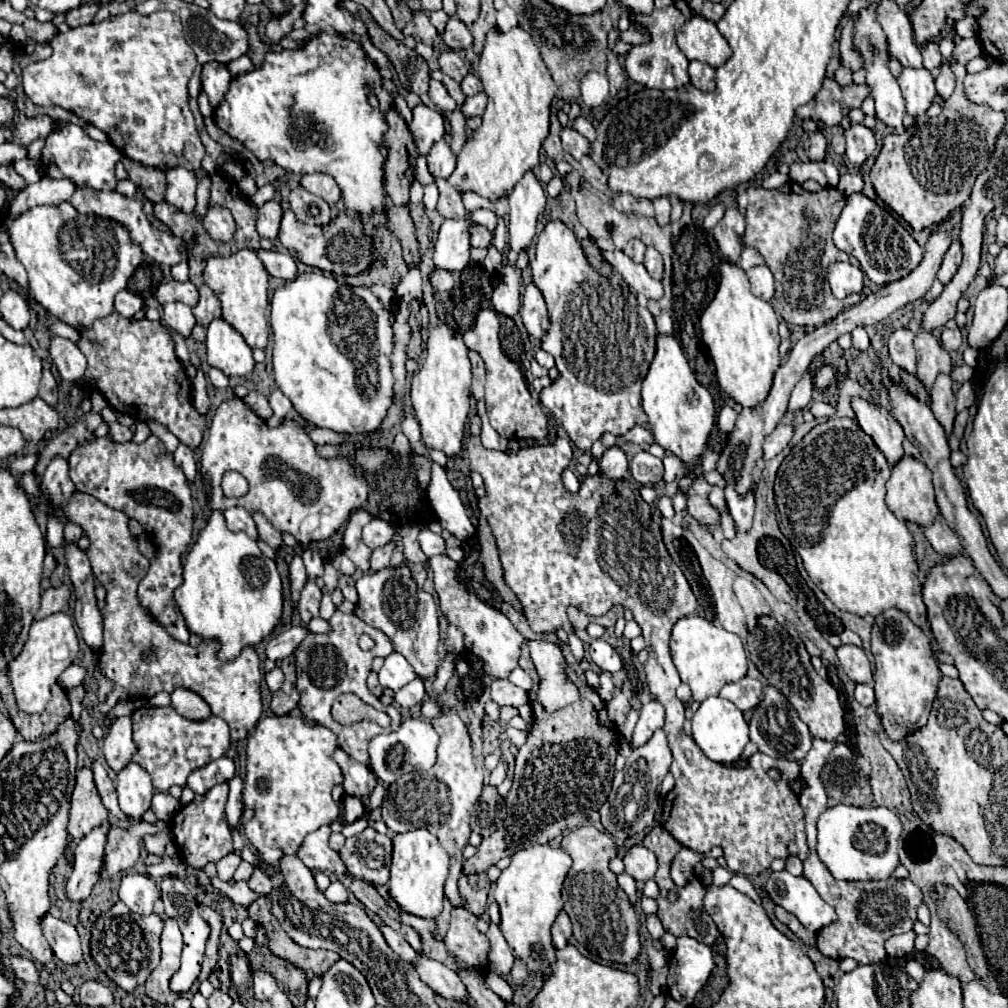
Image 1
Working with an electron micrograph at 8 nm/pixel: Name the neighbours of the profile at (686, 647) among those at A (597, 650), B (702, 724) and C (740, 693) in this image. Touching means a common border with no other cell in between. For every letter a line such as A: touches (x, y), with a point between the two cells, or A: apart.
A: apart
B: touches (708, 697)
C: touches (731, 682)

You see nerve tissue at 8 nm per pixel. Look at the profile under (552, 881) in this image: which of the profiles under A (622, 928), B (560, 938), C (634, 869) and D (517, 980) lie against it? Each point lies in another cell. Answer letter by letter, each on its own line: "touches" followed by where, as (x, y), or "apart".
A: touches (566, 875)
B: touches (550, 930)
C: apart
D: touches (523, 962)

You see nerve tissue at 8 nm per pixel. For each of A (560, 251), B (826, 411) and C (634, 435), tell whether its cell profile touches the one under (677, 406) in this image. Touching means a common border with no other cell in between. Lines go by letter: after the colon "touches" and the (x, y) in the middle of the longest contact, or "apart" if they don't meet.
A: touches (643, 380)
B: apart
C: touches (652, 435)

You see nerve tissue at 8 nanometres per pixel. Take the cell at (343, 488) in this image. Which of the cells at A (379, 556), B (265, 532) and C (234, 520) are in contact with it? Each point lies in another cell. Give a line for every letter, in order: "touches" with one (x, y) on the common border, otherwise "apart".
A: apart
B: touches (267, 519)
C: touches (238, 505)

